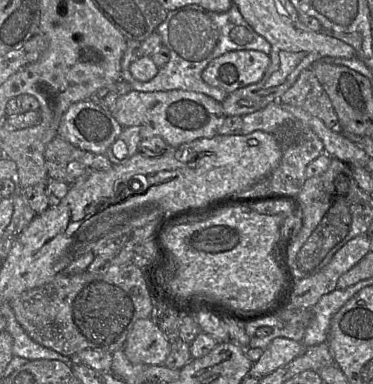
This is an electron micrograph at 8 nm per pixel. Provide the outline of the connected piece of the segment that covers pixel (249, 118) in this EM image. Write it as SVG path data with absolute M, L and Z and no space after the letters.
M280 99L275 100L263 109L243 116L241 135L247 135L254 131L273 134L282 123L295 118L292 114L280 108L281 105Z

